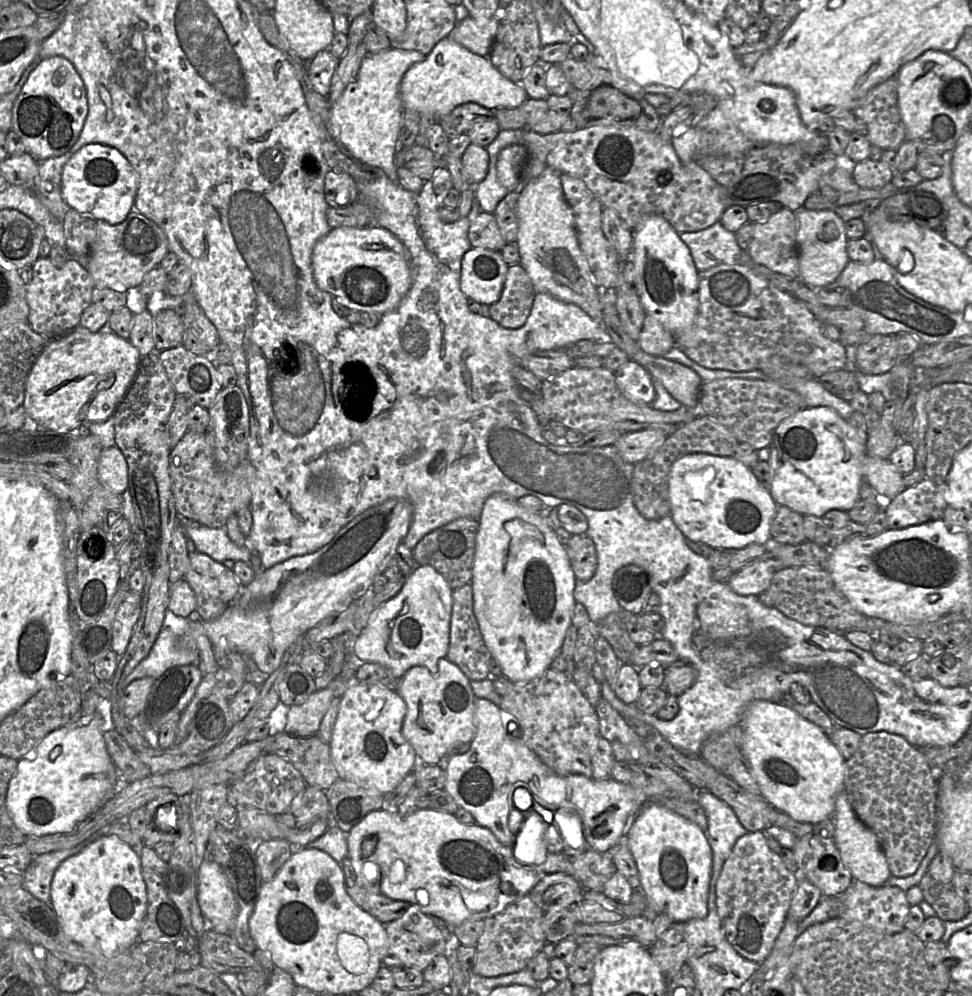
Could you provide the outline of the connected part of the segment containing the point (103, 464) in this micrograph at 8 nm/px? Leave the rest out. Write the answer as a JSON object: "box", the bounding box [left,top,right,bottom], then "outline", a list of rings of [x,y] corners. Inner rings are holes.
{"box":[98,446,128,494],"outline":[[[116,446],[103,448],[98,464],[100,483],[115,494],[123,494],[128,488],[128,467],[124,455]]]}

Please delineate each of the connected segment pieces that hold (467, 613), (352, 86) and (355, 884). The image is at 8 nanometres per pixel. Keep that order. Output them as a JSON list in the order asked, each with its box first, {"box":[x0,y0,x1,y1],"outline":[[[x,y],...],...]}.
[{"box":[446,583,492,681],"outline":[[[467,583],[453,590],[450,644],[446,658],[457,665],[470,681],[481,681],[490,677],[492,654],[487,648],[478,621],[473,611],[473,588]]]},{"box":[330,48,426,180],"outline":[[[389,48],[367,53],[354,78],[339,99],[331,105],[330,125],[334,141],[356,160],[382,170],[390,180],[397,177],[394,163],[404,111],[399,87],[405,72],[426,55],[416,50]]]},{"box":[340,856,408,925],"outline":[[[346,856],[340,863],[344,872],[347,893],[360,908],[383,925],[400,918],[407,910],[408,904],[405,901],[388,898],[382,894],[378,883],[369,882],[364,877],[362,868],[358,866],[364,862],[352,860]]]}]

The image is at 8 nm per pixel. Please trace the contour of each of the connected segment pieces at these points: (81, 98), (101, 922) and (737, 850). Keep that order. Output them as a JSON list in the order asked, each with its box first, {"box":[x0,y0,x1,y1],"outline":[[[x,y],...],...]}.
[{"box":[12,56,88,161],"outline":[[[62,56],[42,59],[31,72],[12,110],[12,131],[21,138],[27,153],[37,161],[68,152],[80,136],[88,114],[84,82],[73,64]]]},{"box":[50,835,147,957],"outline":[[[116,835],[94,840],[57,867],[50,885],[50,906],[65,935],[86,950],[97,950],[105,957],[112,957],[131,948],[139,941],[139,930],[147,907],[146,886],[139,855]]]},{"box":[716,831,800,963],"outline":[[[748,831],[737,840],[717,881],[716,904],[724,934],[742,957],[757,963],[763,963],[767,959],[783,929],[799,880],[800,878],[787,869],[780,855],[768,846],[764,832]]]}]

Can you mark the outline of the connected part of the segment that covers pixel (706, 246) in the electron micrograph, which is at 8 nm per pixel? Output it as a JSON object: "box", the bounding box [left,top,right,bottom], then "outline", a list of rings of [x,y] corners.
{"box":[681,221,742,272],"outline":[[[717,221],[711,227],[697,232],[681,233],[699,272],[720,264],[741,264],[742,249],[736,240],[736,233],[724,228]]]}

